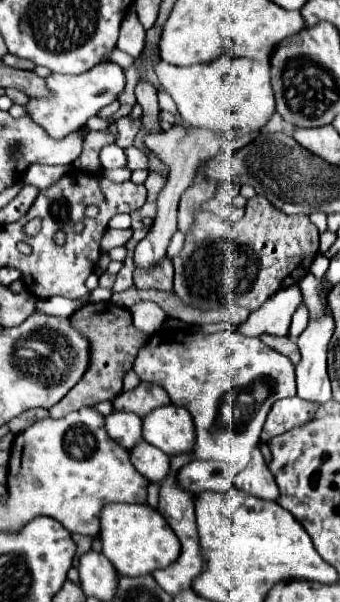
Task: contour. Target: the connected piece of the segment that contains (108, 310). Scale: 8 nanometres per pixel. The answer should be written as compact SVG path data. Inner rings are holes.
M112 301L86 303L70 319L72 319L72 327L84 333L90 341L90 367L84 373L84 377L68 391L66 397L48 409L52 419L60 419L76 409L92 407L100 401L112 401L118 393L122 393L122 379L126 371L132 369L138 349L150 339L150 335L144 335L134 327L130 311L122 309L120 305L114 305Z

